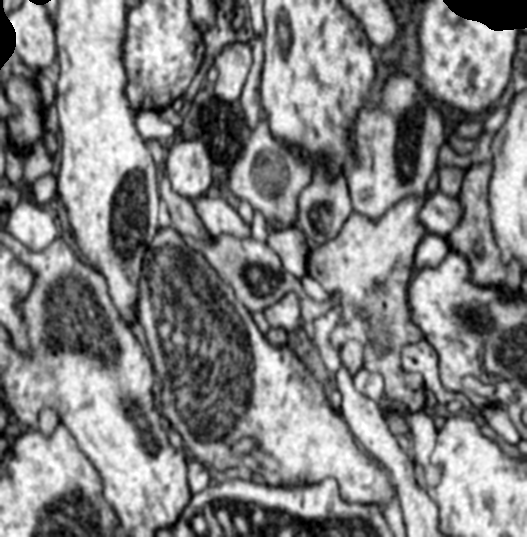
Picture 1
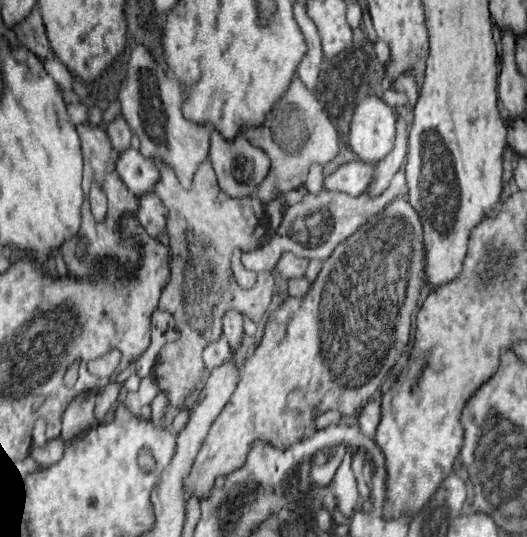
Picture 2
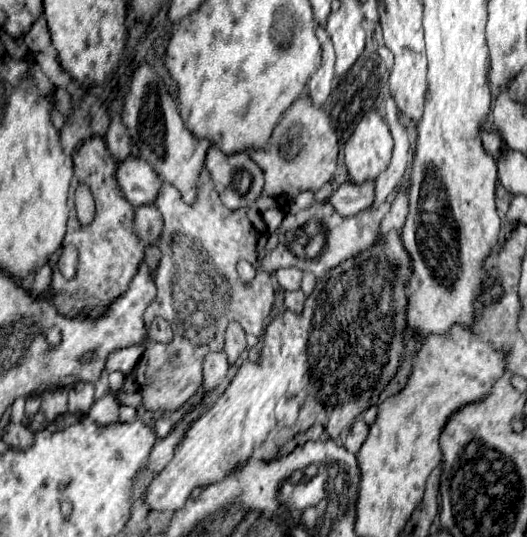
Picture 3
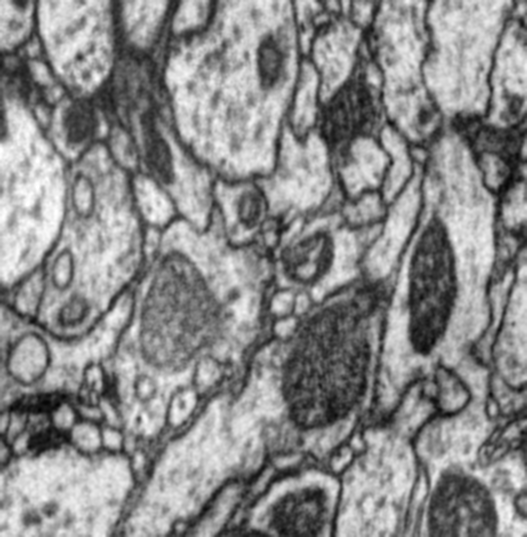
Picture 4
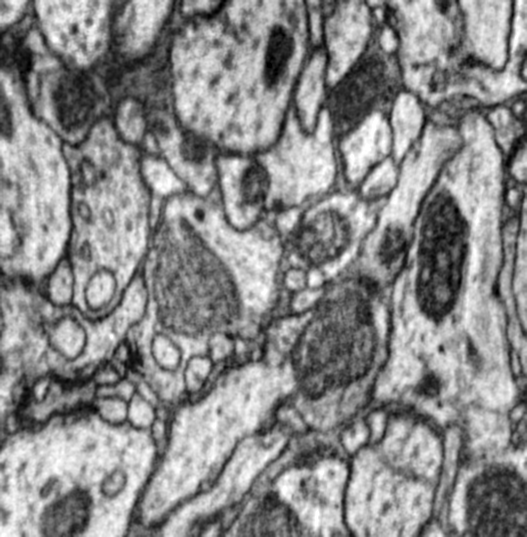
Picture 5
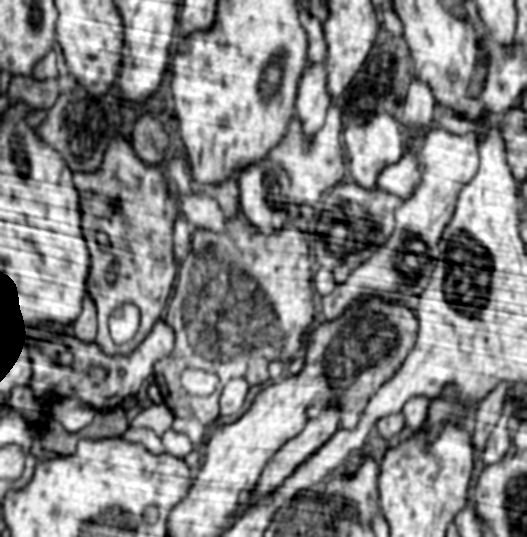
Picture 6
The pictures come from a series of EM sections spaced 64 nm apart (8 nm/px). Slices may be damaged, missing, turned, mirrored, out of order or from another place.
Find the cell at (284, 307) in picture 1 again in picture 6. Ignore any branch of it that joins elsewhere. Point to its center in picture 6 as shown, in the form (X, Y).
(323, 283)

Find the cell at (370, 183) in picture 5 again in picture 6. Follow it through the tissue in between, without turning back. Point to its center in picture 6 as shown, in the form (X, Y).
(401, 178)

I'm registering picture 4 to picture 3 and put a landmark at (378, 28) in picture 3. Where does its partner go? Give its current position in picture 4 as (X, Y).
(363, 60)

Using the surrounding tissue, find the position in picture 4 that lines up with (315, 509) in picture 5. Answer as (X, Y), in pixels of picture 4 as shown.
(305, 530)

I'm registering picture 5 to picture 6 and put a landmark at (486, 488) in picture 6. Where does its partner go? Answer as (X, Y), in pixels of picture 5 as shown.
(461, 492)

